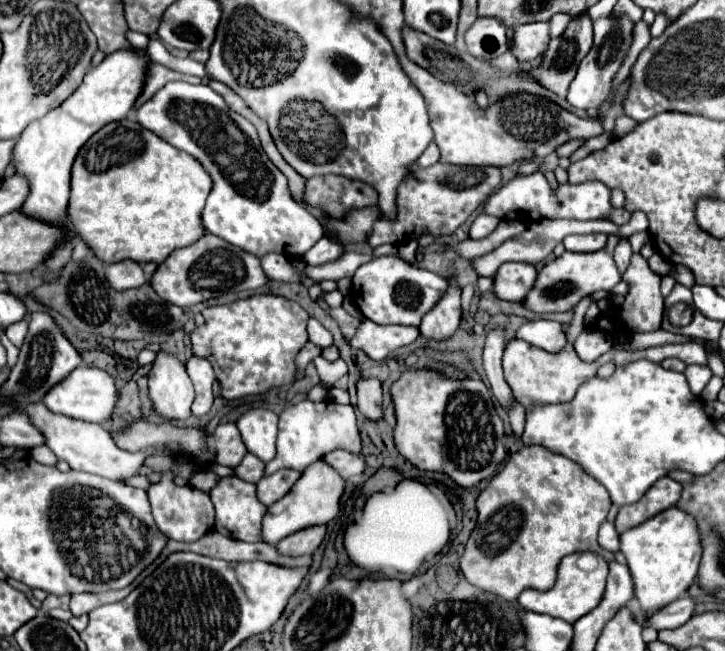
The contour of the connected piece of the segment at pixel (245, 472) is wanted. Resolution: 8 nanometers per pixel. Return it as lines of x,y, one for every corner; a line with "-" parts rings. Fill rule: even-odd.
246,454
244,460
234,468
234,476
246,482
258,482
264,476
264,462
254,454

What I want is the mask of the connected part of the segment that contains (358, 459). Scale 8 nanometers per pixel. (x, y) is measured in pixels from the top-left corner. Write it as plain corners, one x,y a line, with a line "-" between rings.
334,450
334,452
326,454
324,460
330,466
334,466
344,478
358,476
366,468
366,458
362,454
352,454
352,452
346,452
346,450

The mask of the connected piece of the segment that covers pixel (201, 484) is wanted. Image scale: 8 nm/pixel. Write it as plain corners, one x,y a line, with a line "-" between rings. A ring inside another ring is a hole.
196,472
192,478
190,478
190,484
194,488
200,488
200,490
206,490
210,492
218,482
218,476
214,472

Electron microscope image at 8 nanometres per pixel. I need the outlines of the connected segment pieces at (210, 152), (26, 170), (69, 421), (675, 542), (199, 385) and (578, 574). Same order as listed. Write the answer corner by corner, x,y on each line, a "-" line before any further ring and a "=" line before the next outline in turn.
168,82
148,102
144,102
140,110
136,110
136,120
162,140
176,146
178,150
184,150
198,158
206,172
212,176
214,186
202,214
204,226
210,234
228,240
230,244
238,246
248,254
254,254
256,258
262,258
268,252
280,252
286,258
300,258
324,236
318,218
292,198
286,176
268,160
266,152
260,146
256,128
246,118
232,112
226,106
224,98
212,88
208,88
208,84
192,86
186,82
=
124,48
108,54
98,66
88,70
84,76
84,84
68,98
60,108
48,112
48,116
34,120
20,134
14,146
14,164
16,172
24,174
30,182
30,194
22,204
22,212
26,216
36,216
40,220
48,220
50,224
68,224
66,208
70,196
70,170
80,152
82,144
88,142
92,134
96,134
104,124
122,120
132,110
134,102
144,90
150,58
144,50
=
42,402
40,404
28,404
28,408
20,408
22,414
28,416
28,420
44,434
44,444
60,458
70,464
72,470
82,470
90,474
98,474
110,480
120,482
122,478
136,476
136,470
144,464
144,460
150,456
150,448
144,448
140,452
126,452
118,448
110,436
110,432
100,424
88,424
82,420
74,420
68,416
60,416
50,412
=
672,506
652,520
646,520
644,524
624,532
620,536
620,550
628,560
628,568
634,580
634,594
642,610
654,612
688,592
698,574
702,544
696,518
678,506
=
192,356
186,362
186,368
188,368
188,374
190,374
194,388
196,388
196,400
192,404
192,412
196,416
202,416
210,410
210,406
214,402
214,394
212,394
212,384
216,380
214,370
208,360
196,358
196,356
=
570,554
562,560
560,568
558,568
558,578
554,588
540,592
540,590
524,590
522,596
518,598
518,604
528,610
528,612
540,612
540,614
548,614
548,616
556,616
562,618
570,624
574,624
578,618
582,618
584,614
588,614
588,610
596,608
596,604
602,600
604,594
604,586
606,586
606,576
608,576
608,562
598,556
598,568
592,572
580,570
578,564
578,554

